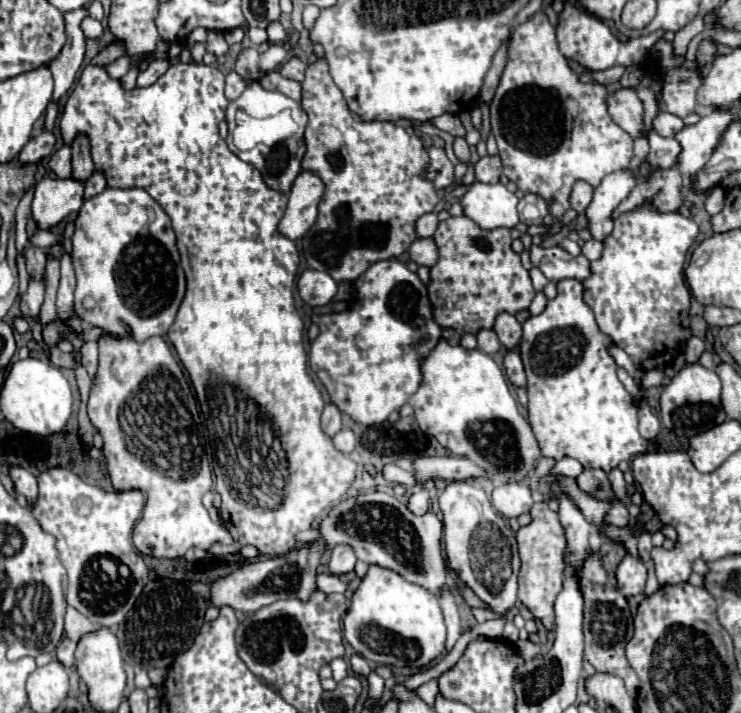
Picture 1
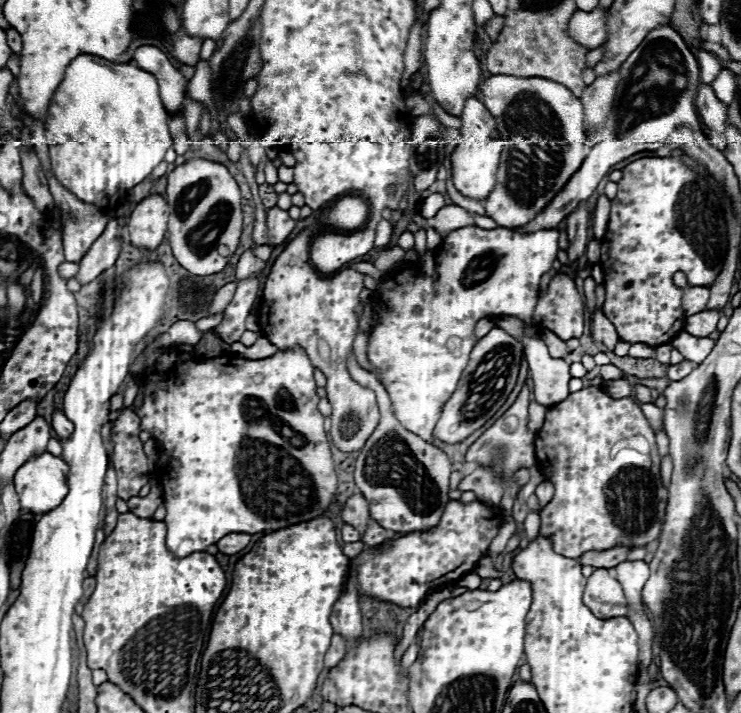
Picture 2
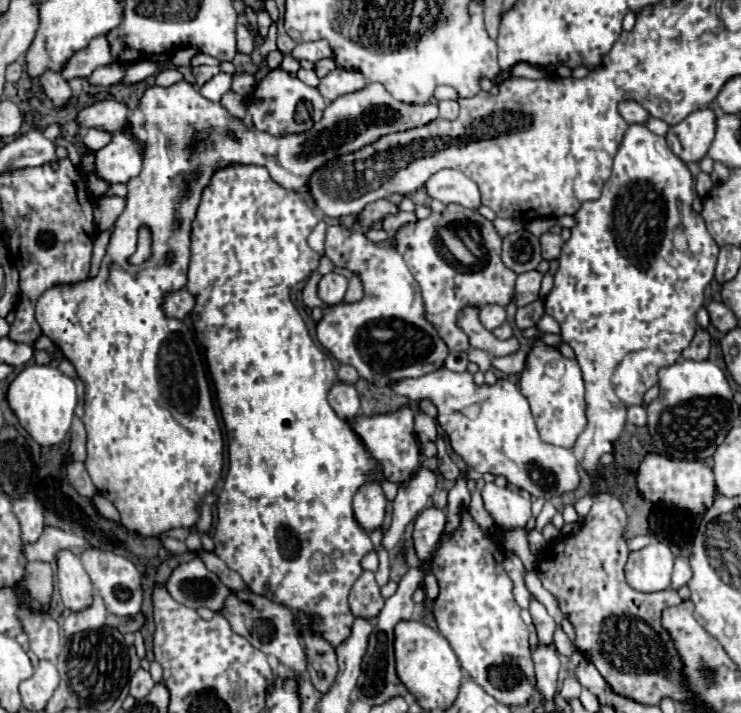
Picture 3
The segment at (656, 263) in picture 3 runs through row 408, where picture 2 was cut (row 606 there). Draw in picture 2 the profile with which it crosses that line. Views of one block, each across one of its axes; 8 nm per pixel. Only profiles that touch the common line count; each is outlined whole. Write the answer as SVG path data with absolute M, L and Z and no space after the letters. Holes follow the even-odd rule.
M598 568L586 584L584 604L596 618L616 618L628 614L628 604L618 580L610 578L606 568Z

